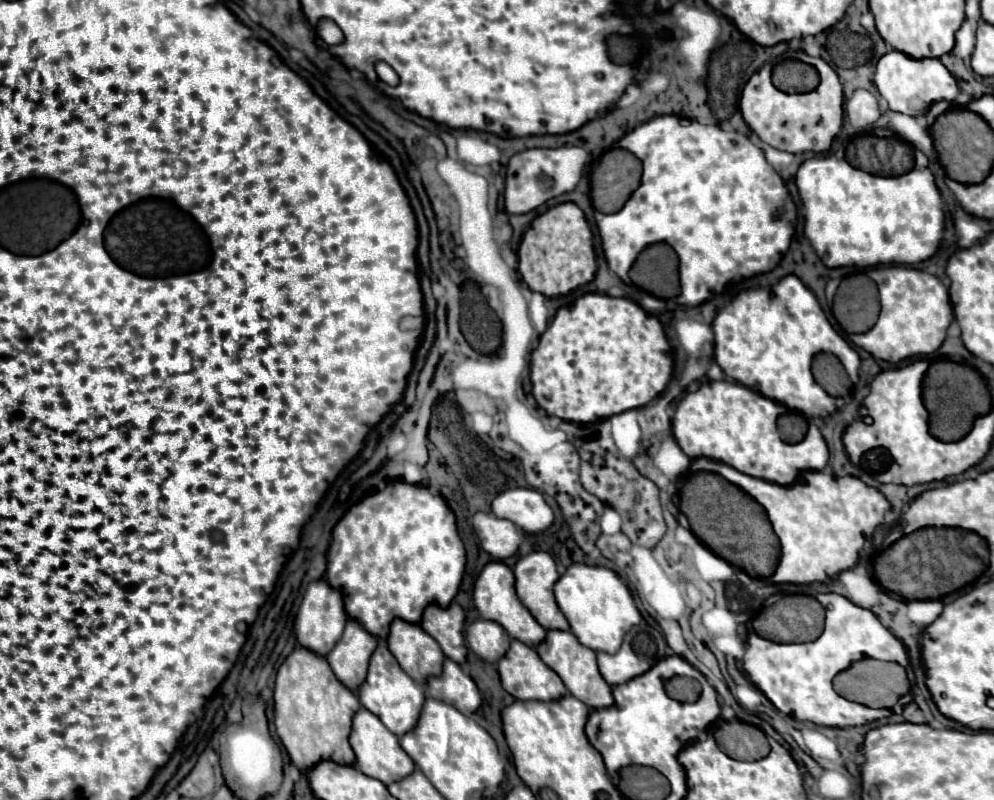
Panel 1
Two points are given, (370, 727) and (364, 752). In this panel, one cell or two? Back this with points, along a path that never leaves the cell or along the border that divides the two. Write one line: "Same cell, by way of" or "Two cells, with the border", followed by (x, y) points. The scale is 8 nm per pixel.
Same cell, by way of (368, 740)

